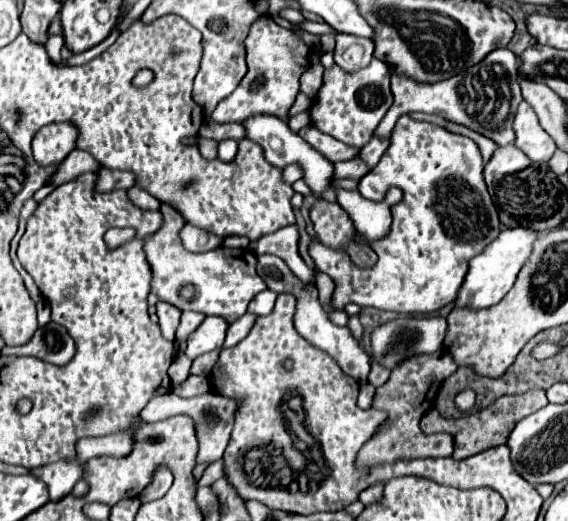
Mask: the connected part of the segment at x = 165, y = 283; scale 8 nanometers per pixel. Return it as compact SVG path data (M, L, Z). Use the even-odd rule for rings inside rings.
M161 204L161 212L165 220L161 230L145 240L145 254L153 270L151 290L159 296L159 300L177 306L179 310L195 310L205 316L221 316L229 324L235 322L247 312L247 306L255 294L267 288L255 272L255 254L247 248L239 250L225 246L203 254L189 252L183 248L179 237L180 230L186 224L185 218L181 218L173 206Z

